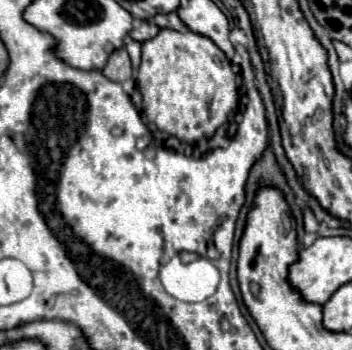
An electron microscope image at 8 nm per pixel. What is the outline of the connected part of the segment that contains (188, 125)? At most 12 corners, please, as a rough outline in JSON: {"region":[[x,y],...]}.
{"region":[[162,28],[136,84],[158,130],[190,144],[238,104],[210,38]]}

